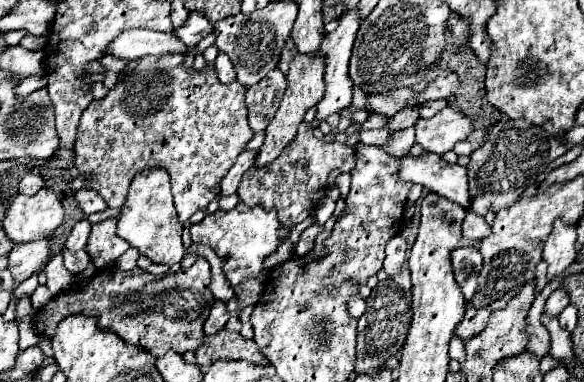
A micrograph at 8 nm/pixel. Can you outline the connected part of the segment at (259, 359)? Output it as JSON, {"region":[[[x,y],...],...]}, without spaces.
{"region":[[[220,330],[212,336],[206,336],[202,346],[196,350],[196,364],[210,366],[216,360],[248,360],[256,364],[268,364],[260,354],[254,340],[244,340],[238,332]]]}

